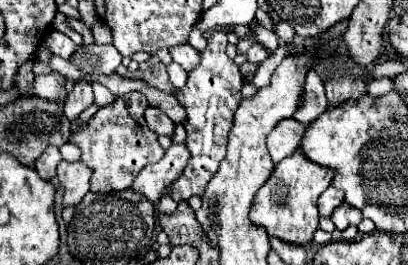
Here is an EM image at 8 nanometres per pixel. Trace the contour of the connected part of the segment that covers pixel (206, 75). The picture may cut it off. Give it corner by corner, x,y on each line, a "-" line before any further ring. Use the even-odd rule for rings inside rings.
214,33
208,39
206,51
202,53
200,67
196,67
194,71
188,73
186,85
182,89
178,89
178,95
176,95
180,105
188,113
188,121
184,127
188,133
186,145
192,153
188,167
184,169
180,179
176,183
172,183
172,189
170,189
170,197
176,203
188,201
192,195
202,195
204,187
210,183
212,175
216,173
220,161
226,155
228,133
232,127
236,107
242,99
242,95
240,95
240,89
242,89
240,67
226,55
226,45
228,45
226,33

